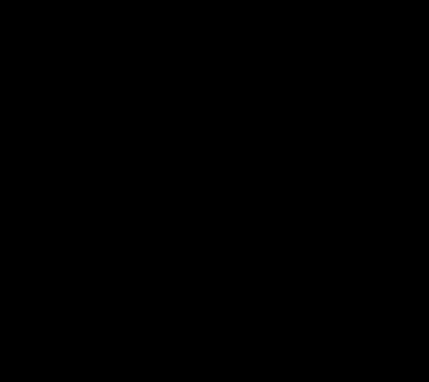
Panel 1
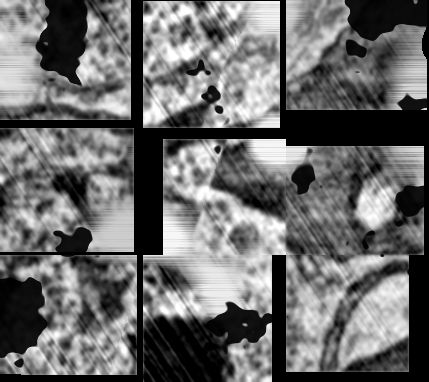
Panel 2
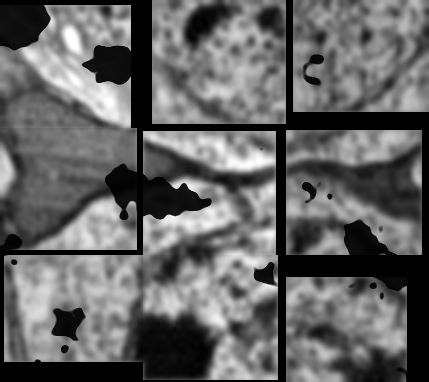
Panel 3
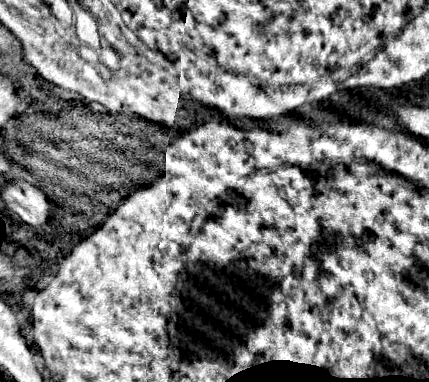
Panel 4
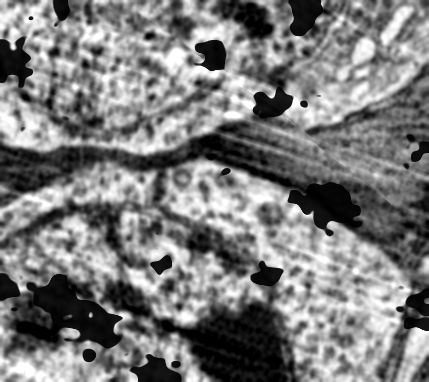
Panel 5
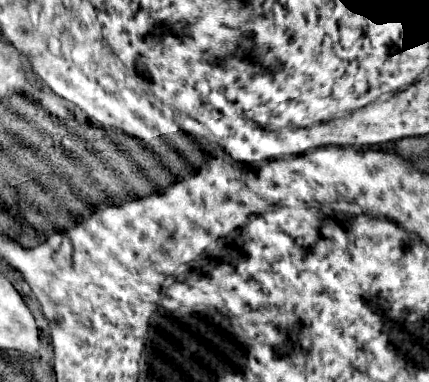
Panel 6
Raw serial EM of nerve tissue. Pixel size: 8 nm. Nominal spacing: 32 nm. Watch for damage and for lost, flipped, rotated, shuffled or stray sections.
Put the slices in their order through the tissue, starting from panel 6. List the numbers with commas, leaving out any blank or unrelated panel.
6, 2, 3, 5, 4

